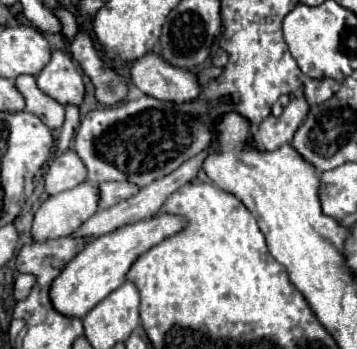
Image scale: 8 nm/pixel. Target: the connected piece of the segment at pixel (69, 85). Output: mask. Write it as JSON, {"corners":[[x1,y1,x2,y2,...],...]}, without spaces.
{"corners":[[61,50,53,52,51,62,37,76,37,86,59,104,79,106,85,98,85,86,79,70,71,56]]}

